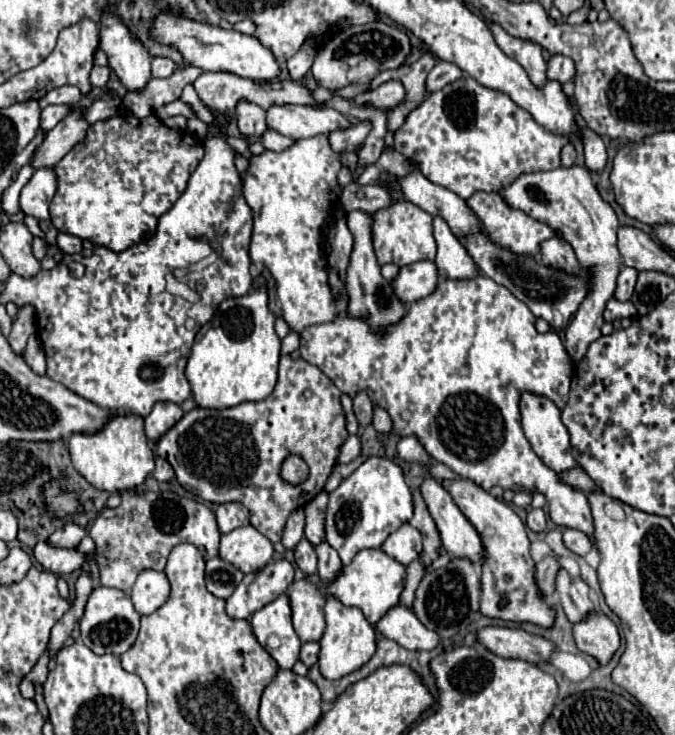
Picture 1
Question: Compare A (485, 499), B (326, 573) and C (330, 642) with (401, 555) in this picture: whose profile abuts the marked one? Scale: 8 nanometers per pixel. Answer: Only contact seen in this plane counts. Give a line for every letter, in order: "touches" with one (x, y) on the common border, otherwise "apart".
A: apart
B: apart
C: apart

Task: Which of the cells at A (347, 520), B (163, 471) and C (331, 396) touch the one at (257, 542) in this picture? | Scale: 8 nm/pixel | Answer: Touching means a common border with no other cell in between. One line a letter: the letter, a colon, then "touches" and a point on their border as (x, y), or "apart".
A: apart
B: apart
C: touches (261, 533)

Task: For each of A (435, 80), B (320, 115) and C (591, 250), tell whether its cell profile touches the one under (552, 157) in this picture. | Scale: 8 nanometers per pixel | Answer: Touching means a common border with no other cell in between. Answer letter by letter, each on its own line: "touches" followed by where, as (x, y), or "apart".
A: touches (446, 84)
B: apart
C: touches (530, 172)

